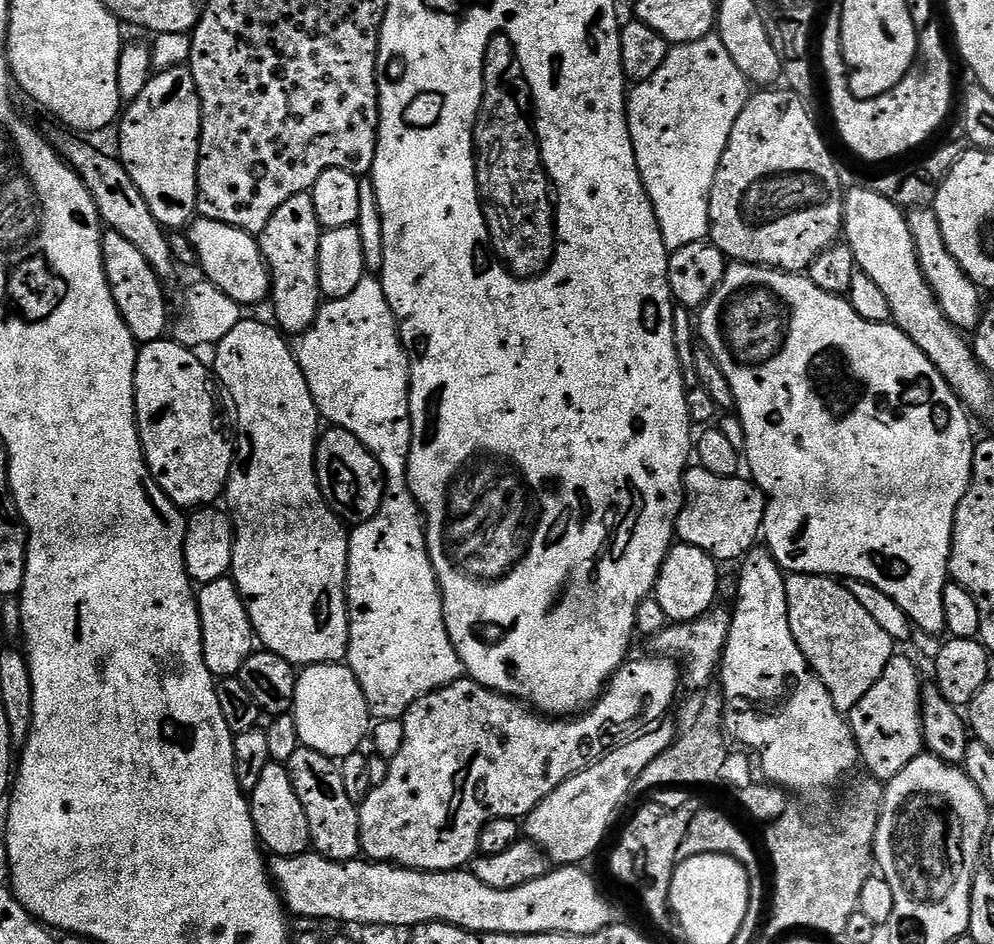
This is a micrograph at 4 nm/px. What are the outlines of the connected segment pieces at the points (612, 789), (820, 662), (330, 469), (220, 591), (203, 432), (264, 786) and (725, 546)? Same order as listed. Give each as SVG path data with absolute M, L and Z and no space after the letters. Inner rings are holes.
M665 718L659 724L641 732L622 746L611 748L598 762L586 770L566 778L554 794L546 794L529 816L523 817L522 832L537 848L542 849L549 861L556 866L580 866L604 844L608 827L624 799L632 796L638 774L666 751L678 735L678 727L672 718Z
M792 574L786 579L786 602L788 603L788 617L790 630L798 642L808 665L816 673L818 679L824 683L830 698L839 712L850 714L862 698L870 691L870 686L882 678L882 670L886 670L886 662L894 655L894 642L870 613L864 609L862 602L850 594L850 590L839 579L831 576L806 576Z
M332 426L321 435L316 443L316 477L324 501L349 525L365 524L378 514L385 494L384 471L376 456L370 454L354 434Z
M225 578L203 585L199 589L196 604L200 607L202 650L206 666L213 677L239 677L246 658L254 651L254 633L244 600L236 589L236 583L230 578Z
M161 338L143 345L136 354L136 373L134 374L134 398L136 399L136 429L140 432L140 445L144 447L144 461L148 463L150 474L155 478L157 486L176 503L181 510L195 510L217 503L216 499L225 495L228 486L228 475L232 469L234 448L230 443L230 436L224 433L224 424L220 421L220 412L216 409L217 385L214 383L213 373L196 357L193 349L182 345L175 338Z
M271 763L262 770L258 786L250 794L252 821L256 827L256 835L261 845L273 857L300 856L309 851L312 839L310 826L306 822L306 810L302 810L302 802L298 802L298 794L292 785L292 773L283 764Z
M699 466L689 467L684 473L684 505L676 523L676 536L679 543L689 544L717 562L736 560L748 555L751 548L757 547L764 526L764 505L766 497L751 479L740 480L739 475L719 476Z

